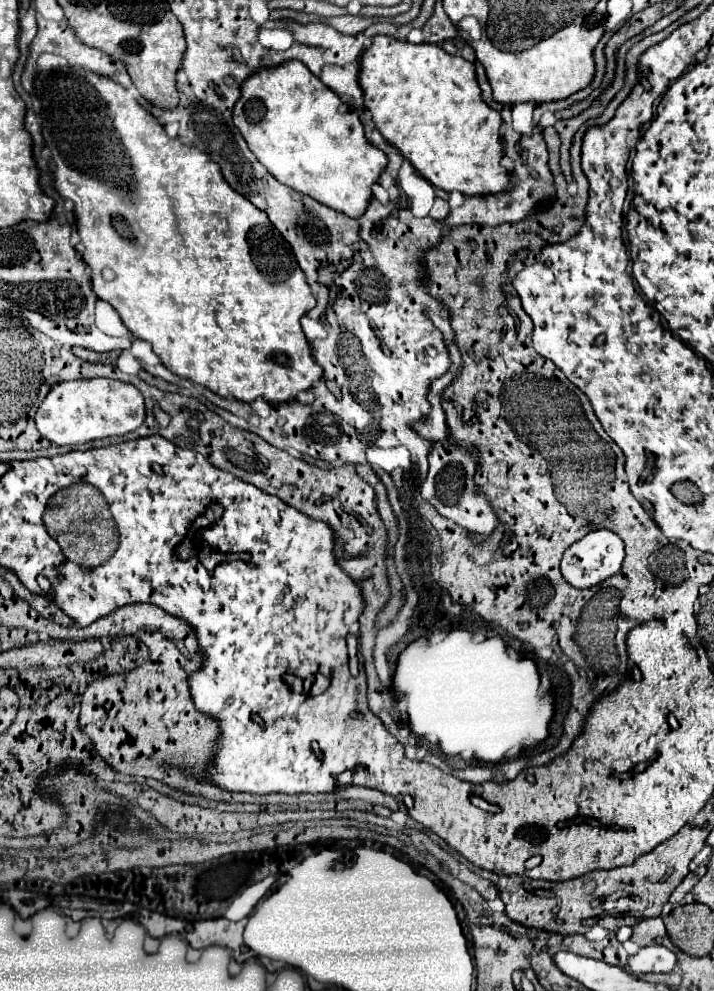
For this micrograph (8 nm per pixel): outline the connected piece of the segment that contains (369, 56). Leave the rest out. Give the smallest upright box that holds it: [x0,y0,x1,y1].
[360,36,510,196]

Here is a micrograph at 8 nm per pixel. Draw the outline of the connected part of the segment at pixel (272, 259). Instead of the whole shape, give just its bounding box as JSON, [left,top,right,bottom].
[34,68,322,402]

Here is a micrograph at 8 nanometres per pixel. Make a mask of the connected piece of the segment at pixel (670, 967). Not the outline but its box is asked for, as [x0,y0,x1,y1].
[628,944,678,974]

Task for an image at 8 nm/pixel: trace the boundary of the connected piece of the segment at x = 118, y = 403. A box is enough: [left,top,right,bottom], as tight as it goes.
[36,378,144,446]

